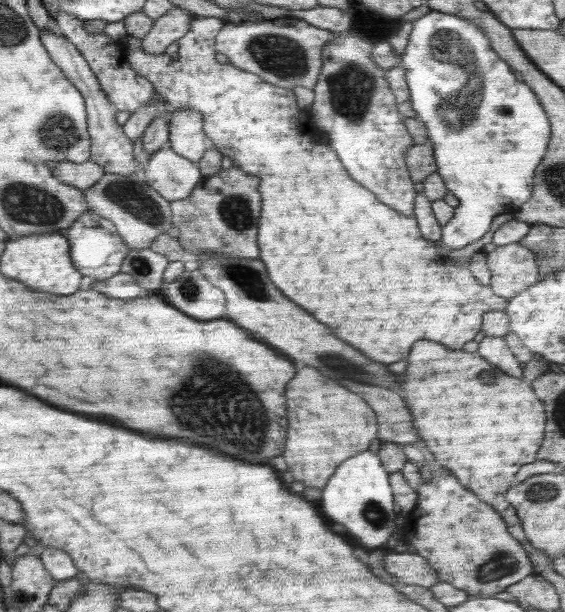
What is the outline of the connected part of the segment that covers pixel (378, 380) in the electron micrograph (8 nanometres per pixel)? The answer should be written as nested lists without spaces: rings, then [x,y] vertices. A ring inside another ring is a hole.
[[[198,253],[199,270],[226,296],[225,315],[228,320],[247,331],[252,331],[256,339],[266,341],[268,345],[286,353],[297,366],[312,366],[318,373],[332,381],[350,380],[360,384],[376,385],[384,389],[398,389],[399,379],[378,361],[368,361],[360,351],[352,349],[348,343],[332,337],[332,331],[316,321],[310,313],[294,305],[292,300],[284,297],[280,289],[268,279],[266,267],[258,259],[228,257],[219,253]]]

